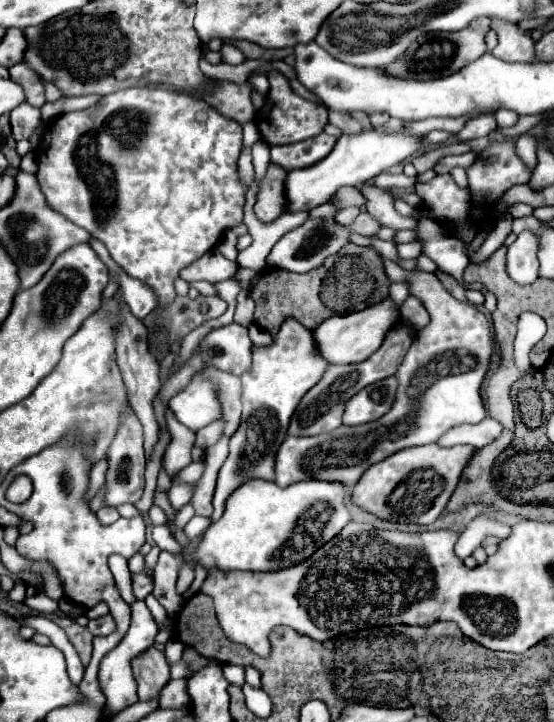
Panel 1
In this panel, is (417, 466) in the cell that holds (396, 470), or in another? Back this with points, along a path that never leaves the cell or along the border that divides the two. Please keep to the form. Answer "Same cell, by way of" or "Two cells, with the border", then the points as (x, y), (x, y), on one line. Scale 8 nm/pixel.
Same cell, by way of (406, 469)

